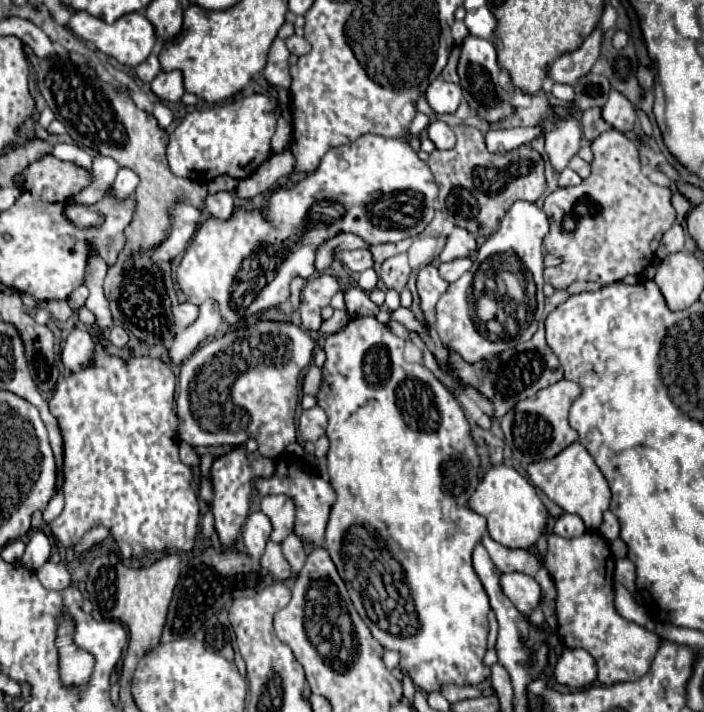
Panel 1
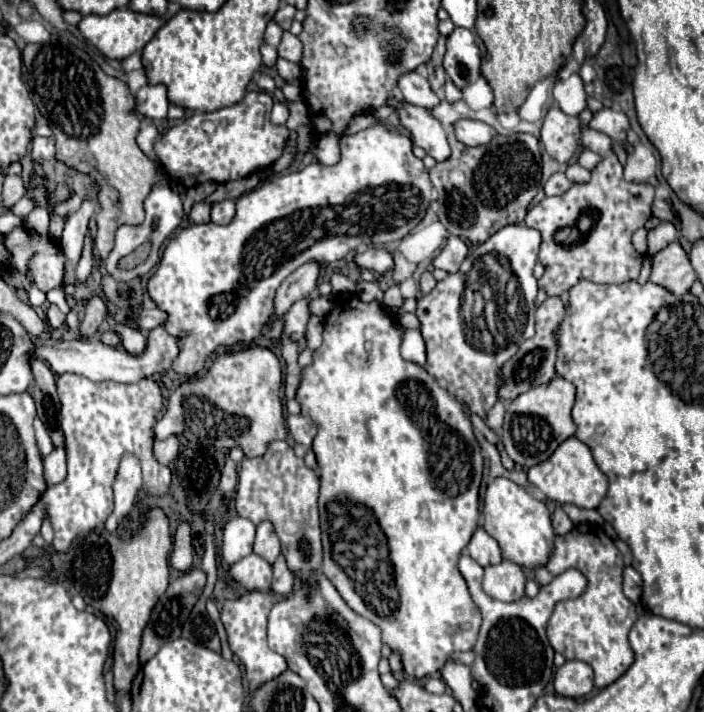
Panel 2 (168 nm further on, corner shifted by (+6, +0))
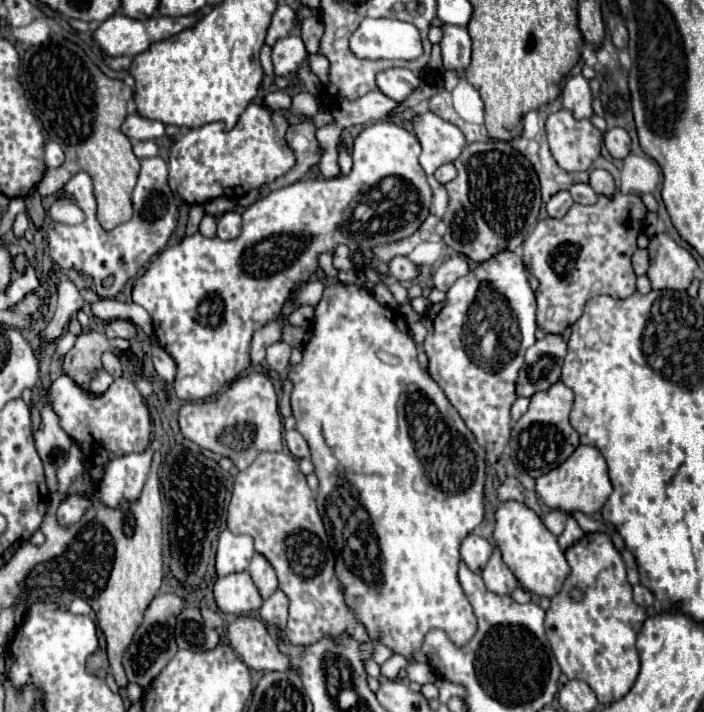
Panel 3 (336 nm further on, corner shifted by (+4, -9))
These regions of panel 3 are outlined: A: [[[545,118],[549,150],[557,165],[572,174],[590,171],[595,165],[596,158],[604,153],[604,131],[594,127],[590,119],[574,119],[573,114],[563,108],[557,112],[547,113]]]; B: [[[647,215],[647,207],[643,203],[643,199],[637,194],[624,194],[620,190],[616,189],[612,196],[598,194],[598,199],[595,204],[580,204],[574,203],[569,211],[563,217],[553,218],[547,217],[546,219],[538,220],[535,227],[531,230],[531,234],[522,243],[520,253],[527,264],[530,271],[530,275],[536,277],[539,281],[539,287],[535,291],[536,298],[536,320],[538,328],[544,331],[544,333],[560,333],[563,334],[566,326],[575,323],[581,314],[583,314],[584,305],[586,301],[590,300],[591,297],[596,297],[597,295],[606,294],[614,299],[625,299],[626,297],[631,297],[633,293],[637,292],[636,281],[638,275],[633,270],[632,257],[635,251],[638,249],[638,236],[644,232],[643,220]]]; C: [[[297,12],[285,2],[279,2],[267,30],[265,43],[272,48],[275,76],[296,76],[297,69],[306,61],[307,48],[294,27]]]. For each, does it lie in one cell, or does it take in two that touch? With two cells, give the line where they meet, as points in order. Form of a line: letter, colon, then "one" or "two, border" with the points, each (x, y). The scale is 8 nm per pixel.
A: one
B: one
C: two, border (295, 32), (279, 38), (272, 47)

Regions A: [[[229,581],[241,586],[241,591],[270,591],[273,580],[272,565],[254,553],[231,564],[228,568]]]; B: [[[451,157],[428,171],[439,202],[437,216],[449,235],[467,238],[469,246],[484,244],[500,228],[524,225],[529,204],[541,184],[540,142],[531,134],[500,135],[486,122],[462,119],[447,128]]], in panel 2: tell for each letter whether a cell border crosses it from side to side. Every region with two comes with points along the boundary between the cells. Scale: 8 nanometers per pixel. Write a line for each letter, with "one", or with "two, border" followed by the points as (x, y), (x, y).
A: one
B: two, border (449, 128), (460, 141), (471, 146), (487, 143), (495, 132)

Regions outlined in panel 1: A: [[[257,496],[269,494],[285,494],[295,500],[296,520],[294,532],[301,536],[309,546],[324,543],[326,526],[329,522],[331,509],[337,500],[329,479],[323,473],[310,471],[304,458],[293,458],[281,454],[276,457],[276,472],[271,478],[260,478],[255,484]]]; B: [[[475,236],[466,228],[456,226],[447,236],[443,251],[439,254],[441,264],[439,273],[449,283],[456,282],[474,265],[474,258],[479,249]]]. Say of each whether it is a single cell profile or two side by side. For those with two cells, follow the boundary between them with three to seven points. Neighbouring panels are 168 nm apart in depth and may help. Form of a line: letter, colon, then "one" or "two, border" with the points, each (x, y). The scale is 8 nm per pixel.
A: one
B: two, border (473, 258), (471, 256), (455, 257), (442, 263)

